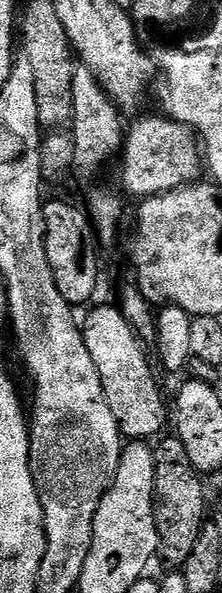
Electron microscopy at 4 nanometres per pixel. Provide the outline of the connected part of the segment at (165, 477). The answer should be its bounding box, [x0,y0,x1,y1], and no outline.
[153,435,206,567]

